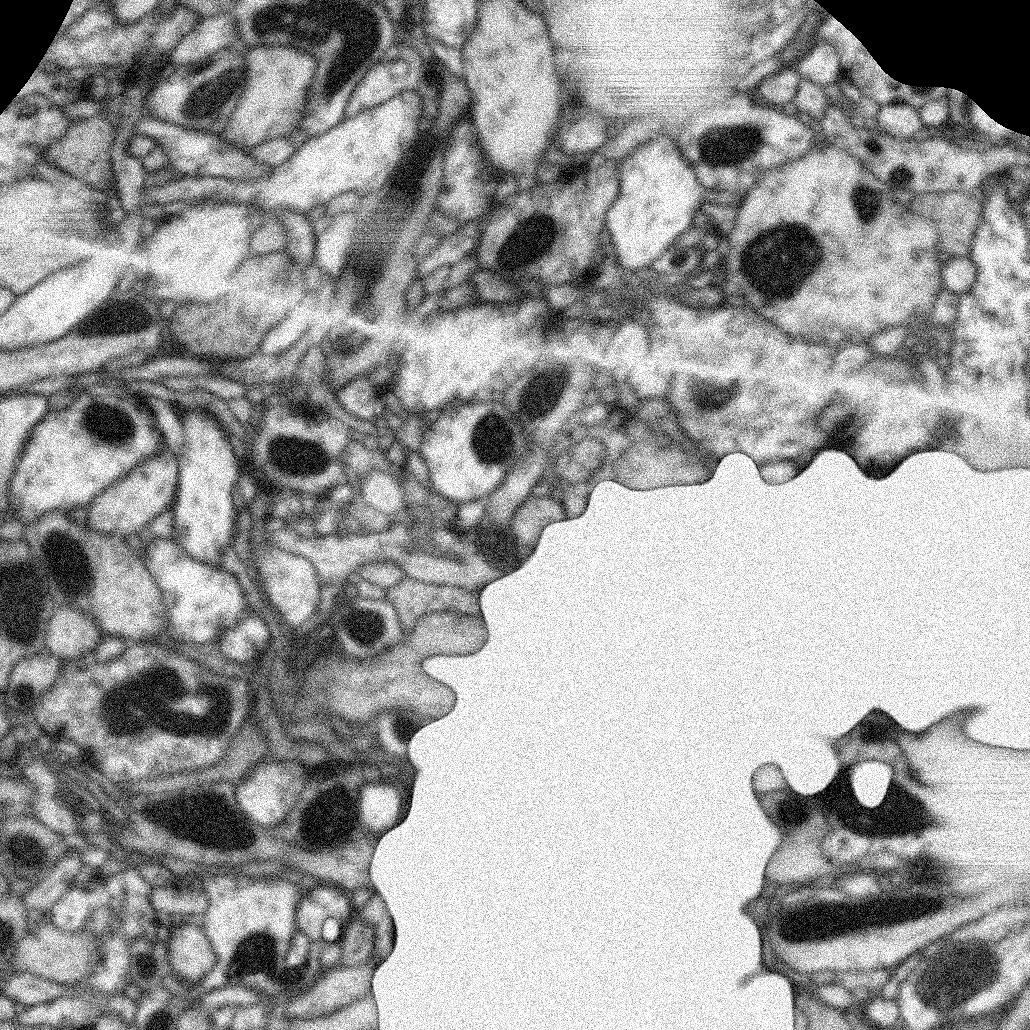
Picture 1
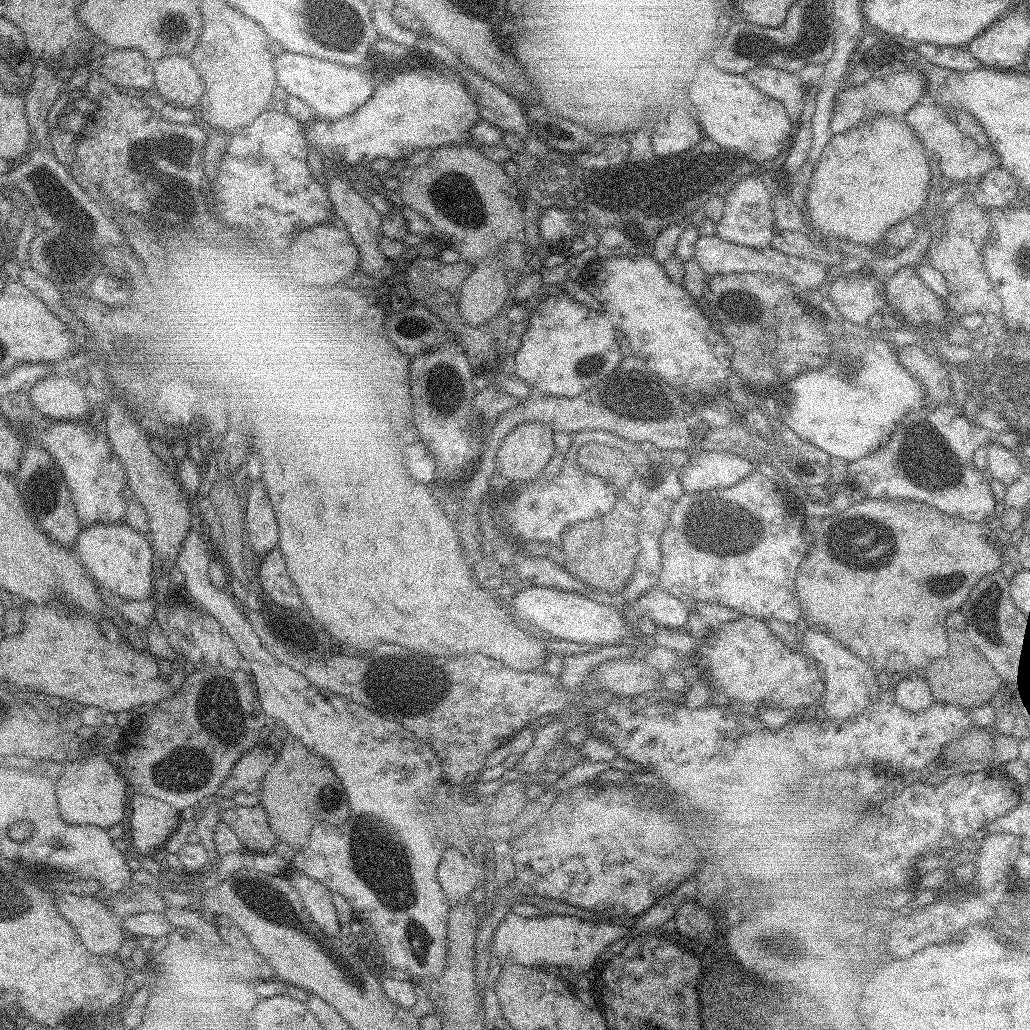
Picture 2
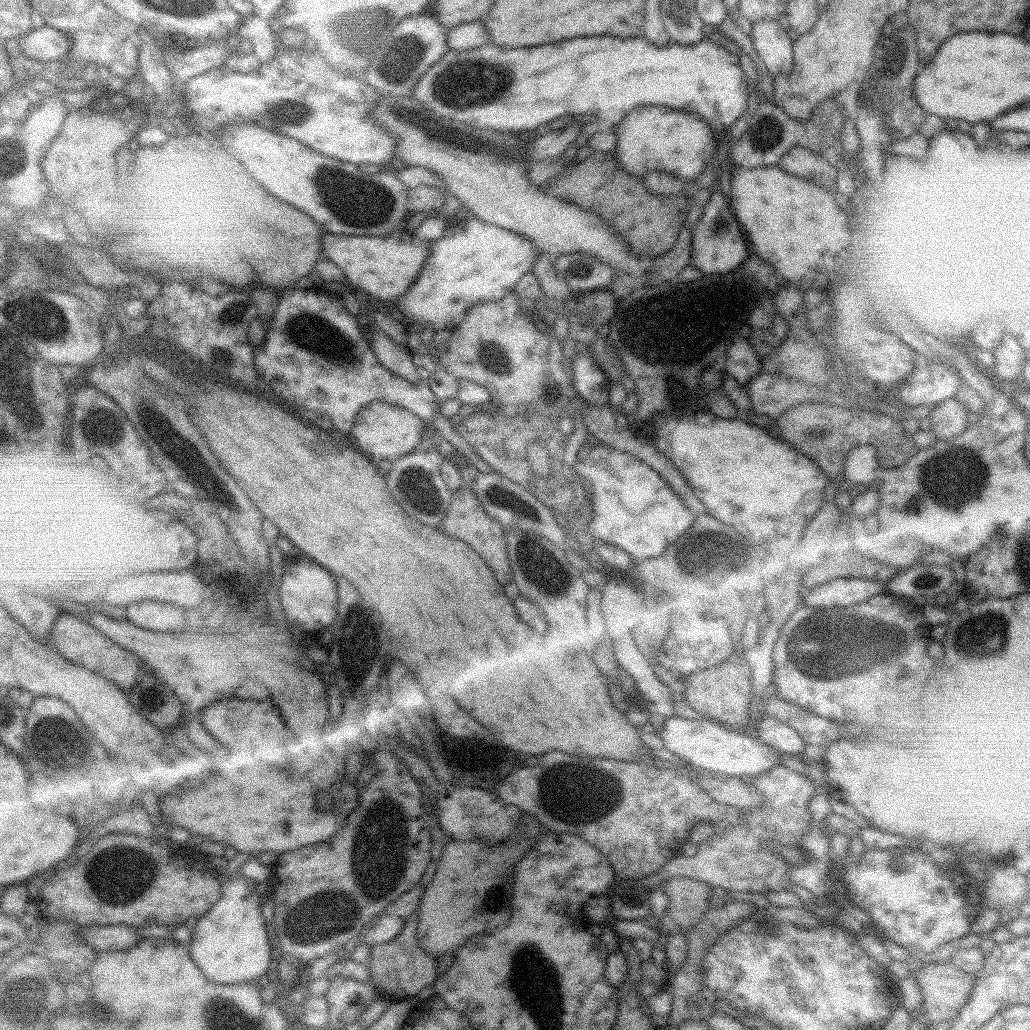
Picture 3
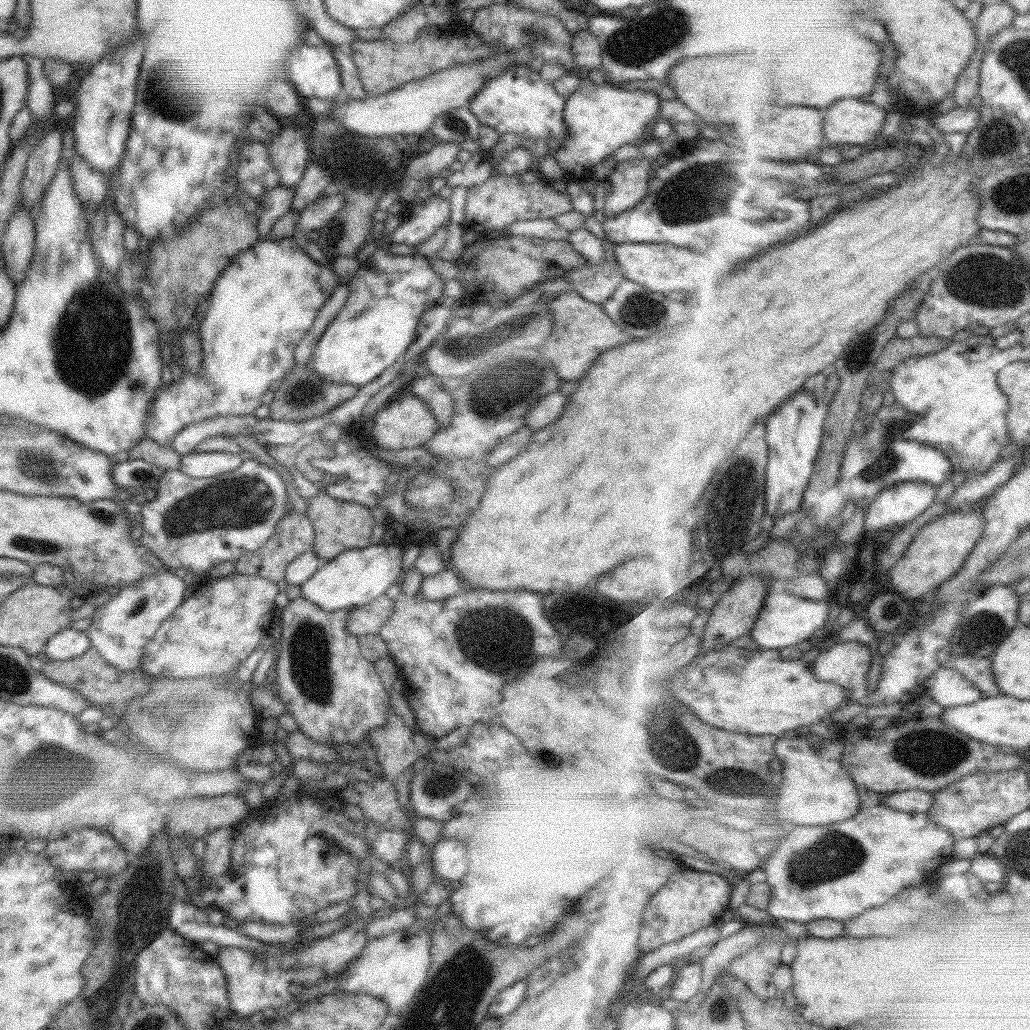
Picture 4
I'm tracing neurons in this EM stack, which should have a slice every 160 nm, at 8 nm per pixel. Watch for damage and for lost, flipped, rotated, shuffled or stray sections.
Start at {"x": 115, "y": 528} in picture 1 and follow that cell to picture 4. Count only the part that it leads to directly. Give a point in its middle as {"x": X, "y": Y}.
{"x": 600, "y": 117}

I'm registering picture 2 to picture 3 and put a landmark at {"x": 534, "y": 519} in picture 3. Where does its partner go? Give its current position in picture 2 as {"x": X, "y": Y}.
{"x": 460, "y": 357}

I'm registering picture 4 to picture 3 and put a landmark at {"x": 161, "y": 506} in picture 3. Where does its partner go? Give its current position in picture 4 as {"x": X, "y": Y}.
{"x": 927, "y": 353}

